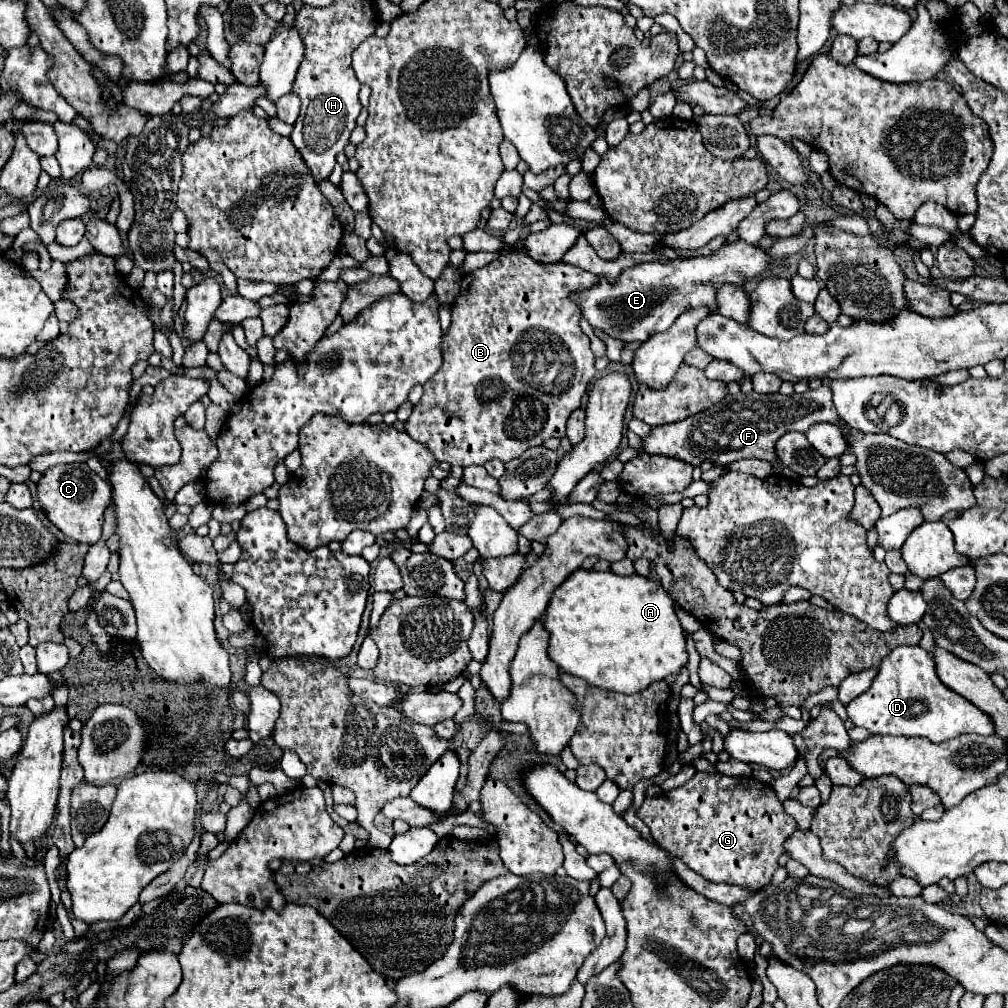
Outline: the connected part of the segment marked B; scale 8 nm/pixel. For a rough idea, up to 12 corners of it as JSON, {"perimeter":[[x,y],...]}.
{"perimeter":[[522,253],[466,273],[406,433],[450,465],[564,437],[596,375]]}

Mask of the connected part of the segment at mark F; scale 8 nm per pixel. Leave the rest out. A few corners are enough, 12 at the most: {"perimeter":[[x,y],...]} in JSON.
{"perimeter":[[830,387],[726,395],[654,427],[646,453],[778,463],[776,441],[842,423]]}

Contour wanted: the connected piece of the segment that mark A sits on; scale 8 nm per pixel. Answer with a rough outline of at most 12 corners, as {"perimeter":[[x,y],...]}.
{"perimeter":[[576,571],[544,627],[560,671],[624,695],[688,663],[676,601]]}

